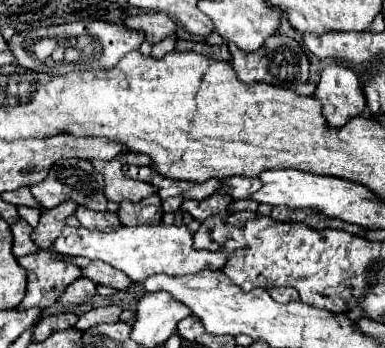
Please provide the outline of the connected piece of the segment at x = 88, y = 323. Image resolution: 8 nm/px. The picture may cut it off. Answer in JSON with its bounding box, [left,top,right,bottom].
[75,305,123,331]

